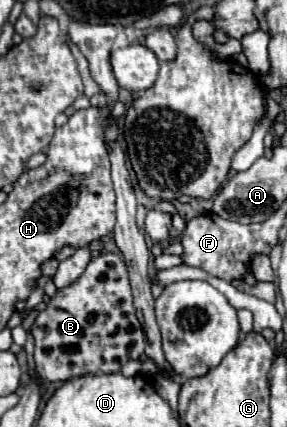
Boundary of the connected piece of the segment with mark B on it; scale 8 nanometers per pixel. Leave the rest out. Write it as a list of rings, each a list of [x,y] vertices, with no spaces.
[[[103,252],[99,258],[91,260],[83,276],[75,284],[63,290],[57,290],[57,294],[49,300],[47,308],[37,316],[33,324],[33,338],[35,338],[37,374],[49,382],[65,382],[85,374],[119,372],[129,358],[139,358],[145,348],[145,336],[143,336],[141,324],[135,318],[125,262],[111,252]]]

